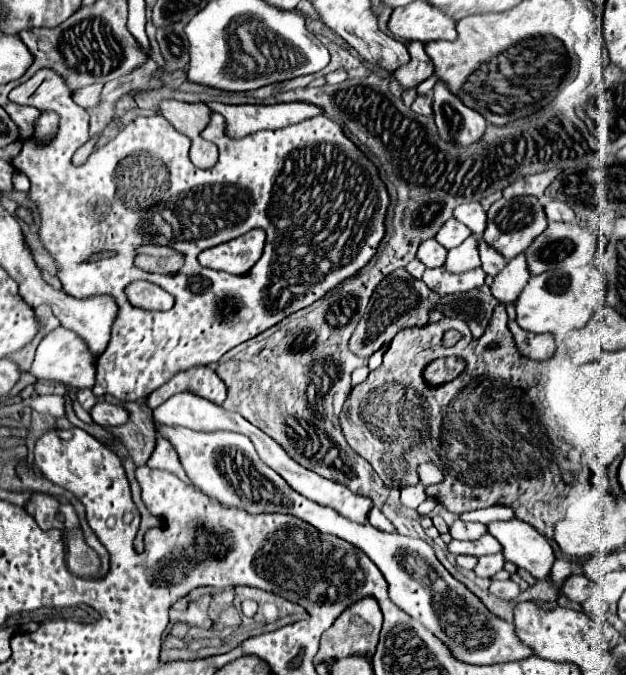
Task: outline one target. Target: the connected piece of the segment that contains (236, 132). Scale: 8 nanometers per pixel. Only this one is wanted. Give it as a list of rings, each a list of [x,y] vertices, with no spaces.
[[[210,102],[208,106],[226,118],[224,134],[228,138],[244,138],[258,130],[284,128],[294,122],[302,122],[306,118],[322,114],[322,110],[314,108],[314,104],[302,104],[302,102],[288,102],[274,106],[252,106],[252,104],[228,106],[220,102]]]

